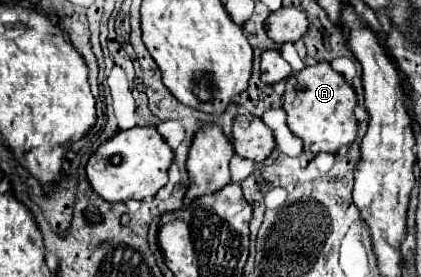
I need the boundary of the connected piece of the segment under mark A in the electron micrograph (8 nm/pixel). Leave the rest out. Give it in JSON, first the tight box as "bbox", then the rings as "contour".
{"bbox":[283,62,357,154],"contour":[[[317,62],[313,66],[303,68],[297,74],[291,74],[285,80],[285,96],[283,96],[283,110],[287,112],[287,126],[295,136],[299,136],[309,152],[331,152],[335,154],[341,146],[347,146],[357,136],[357,118],[353,116],[353,108],[357,104],[353,88],[345,82],[345,78],[331,68],[329,62]]]}

